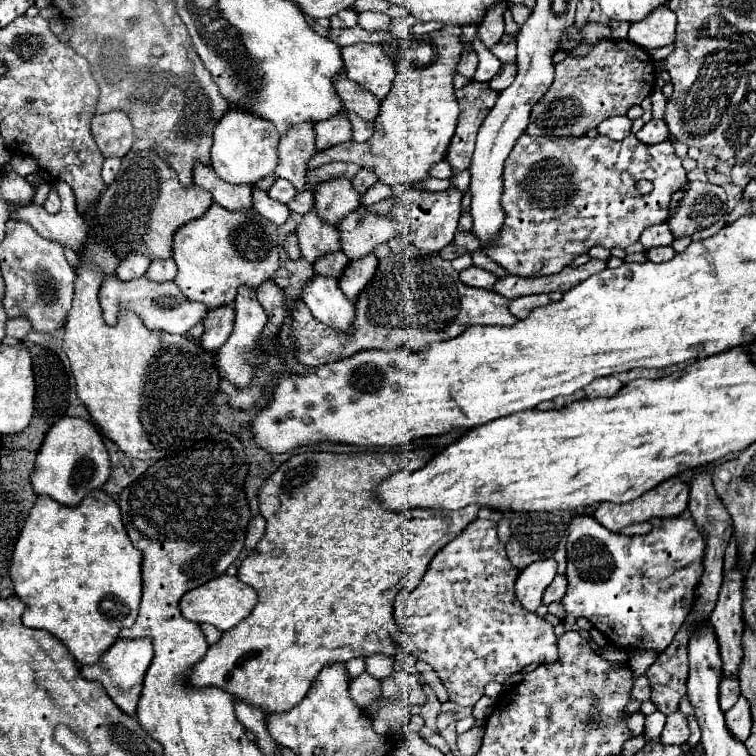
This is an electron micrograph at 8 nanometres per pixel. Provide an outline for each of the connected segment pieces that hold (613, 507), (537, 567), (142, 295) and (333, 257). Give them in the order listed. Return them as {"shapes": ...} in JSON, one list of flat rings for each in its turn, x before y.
{"shapes":[[[670,478,662,484,658,484,654,490,646,492,644,496,640,496,638,500,626,502,626,504,610,504,610,502,602,502,600,508,594,512,594,518,608,528,610,532,620,532,622,528,630,526,630,524,638,524,638,522,646,522,650,518,672,518,684,512,684,508,688,506,688,496,690,496,690,484,682,482,680,478]],[[554,558,538,560,536,564,530,564,520,572,516,580,516,598,522,602,526,610,536,612,536,608,542,604,542,594,550,586,554,576,556,576]],[[144,276,138,280,130,280,130,282,120,282,116,278,108,278,100,288,100,304,104,310,104,320,108,324,116,322,118,310,130,308,130,310,138,312,138,316,144,320,144,324,148,328,166,330,172,334,186,334,192,326,200,324,208,314,206,304,186,300,186,296,182,296,180,288,174,282,154,284,152,280,146,280]],[[334,252,334,254,326,254,318,260,314,260,314,272,322,274,322,276,332,276,332,278,340,278,342,270,348,266,348,256,344,252]]]}

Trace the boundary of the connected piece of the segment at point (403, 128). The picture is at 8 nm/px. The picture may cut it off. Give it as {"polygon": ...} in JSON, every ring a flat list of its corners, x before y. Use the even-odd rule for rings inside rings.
{"polygon":[[446,30,430,32,428,38,436,48,438,60,434,60,430,68,414,68,414,64,410,64,410,60,406,60,402,52,396,56,396,78,390,94,382,100,378,120,374,120,372,138,362,144,350,140,336,144,334,148,316,152,308,164,310,170,334,160,342,160,376,172,376,176,388,186,400,186,408,182,418,182,420,178,428,178,430,166,444,160,446,148,456,130,460,108,454,96,452,78,456,74,456,64,460,62,462,52,458,36]]}

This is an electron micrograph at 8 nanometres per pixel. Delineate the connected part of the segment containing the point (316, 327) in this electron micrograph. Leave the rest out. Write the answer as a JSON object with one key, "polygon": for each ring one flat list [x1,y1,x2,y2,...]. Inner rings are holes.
{"polygon":[[390,252,378,262,374,278,360,292,358,302,354,302,354,332,338,332,326,324,320,324,314,320,302,300,294,300,290,306,290,330,294,340,292,350,296,360,304,366,320,366,366,348,410,346,418,350,430,342,456,338,474,324,512,326,516,316,510,314,508,302,508,298,494,290,478,290,462,284,458,272,448,260,440,258,440,252]]}

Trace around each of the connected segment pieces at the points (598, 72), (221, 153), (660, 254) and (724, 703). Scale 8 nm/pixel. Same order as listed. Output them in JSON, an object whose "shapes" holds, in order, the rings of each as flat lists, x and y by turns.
{"shapes":[[[602,40,590,50,588,56,566,58,560,64,556,64,554,82,550,84,542,100,538,100,538,104,532,108,526,134,530,136,584,136,590,130,594,130,602,120,616,114,626,114,632,106,638,106,646,96,652,94,654,80,656,80,654,58,646,50,638,48,630,40]],[[228,106,226,114,220,118,220,122,214,128,214,144,210,148,212,168,226,182,254,186,260,178,274,174,278,162,276,158,278,140,280,134,276,132,274,124,270,124,270,120,264,120,238,106]],[[660,246,660,248,648,248,646,250,646,256,650,262,666,262,674,256,674,250,672,246]],[[724,676,724,678,720,680,720,708,722,708,724,712,728,712,728,710,736,704,738,696,740,696,738,680]]]}

